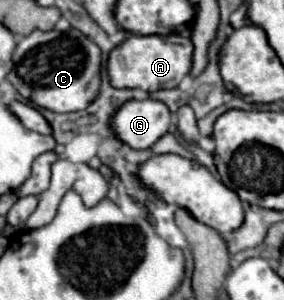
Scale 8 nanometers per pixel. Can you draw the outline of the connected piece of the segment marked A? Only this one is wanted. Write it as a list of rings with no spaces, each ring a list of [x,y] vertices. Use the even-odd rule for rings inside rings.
[[[130,36],[108,56],[108,76],[114,88],[140,88],[156,92],[160,88],[176,88],[192,66],[192,42],[188,36]]]

